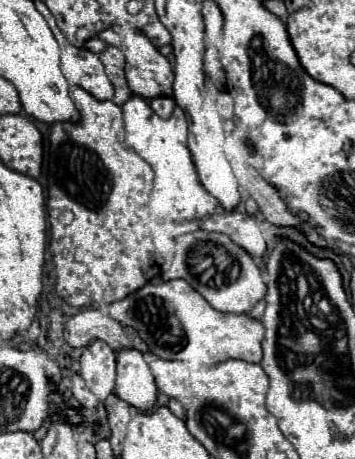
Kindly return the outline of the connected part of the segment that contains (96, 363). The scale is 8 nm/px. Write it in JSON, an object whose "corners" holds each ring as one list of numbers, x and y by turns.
{"corners":[[95,340,81,354,81,378,87,388,103,402,115,386,115,352,107,342]]}

